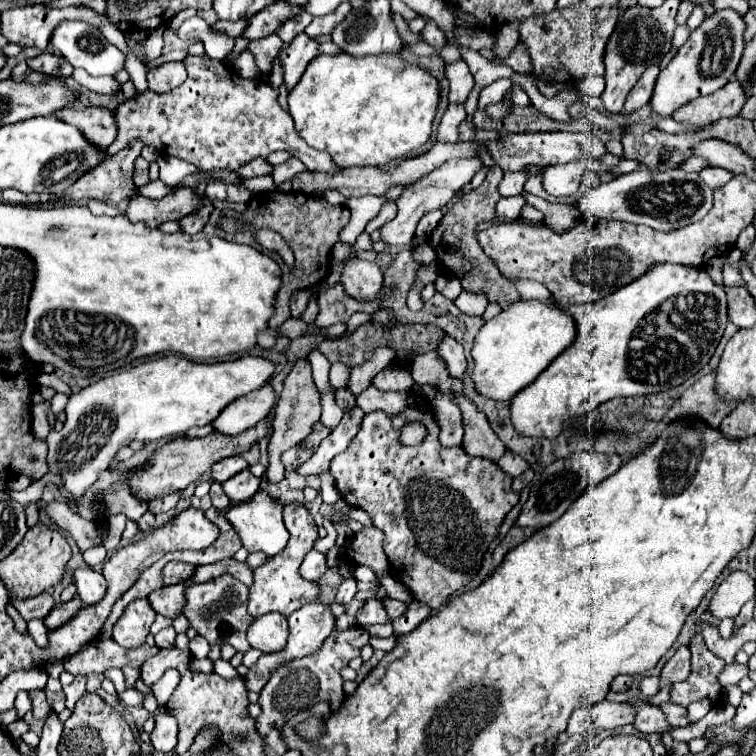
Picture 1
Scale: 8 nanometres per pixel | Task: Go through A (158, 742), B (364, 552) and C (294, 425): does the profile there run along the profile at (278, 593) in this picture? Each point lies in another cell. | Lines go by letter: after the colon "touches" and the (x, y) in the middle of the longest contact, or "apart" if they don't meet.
A: apart
B: apart
C: apart

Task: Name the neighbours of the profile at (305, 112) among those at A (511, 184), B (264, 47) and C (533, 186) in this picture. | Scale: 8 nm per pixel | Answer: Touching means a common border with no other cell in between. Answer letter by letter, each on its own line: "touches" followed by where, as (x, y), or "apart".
A: apart
B: apart
C: apart

